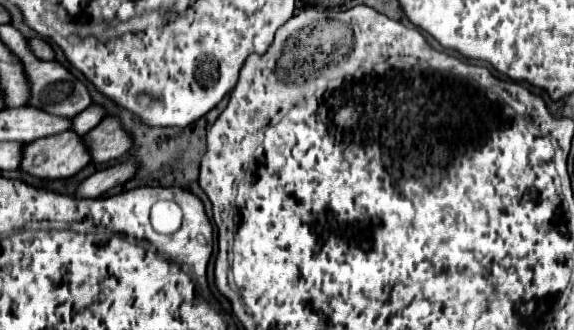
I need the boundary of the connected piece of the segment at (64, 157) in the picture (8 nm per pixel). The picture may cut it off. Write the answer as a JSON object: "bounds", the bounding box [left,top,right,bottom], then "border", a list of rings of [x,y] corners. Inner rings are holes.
{"bounds":[19,131,89,179],"border":[[[63,131],[23,145],[19,169],[39,179],[67,179],[87,163],[89,155],[83,139],[73,131]]]}

